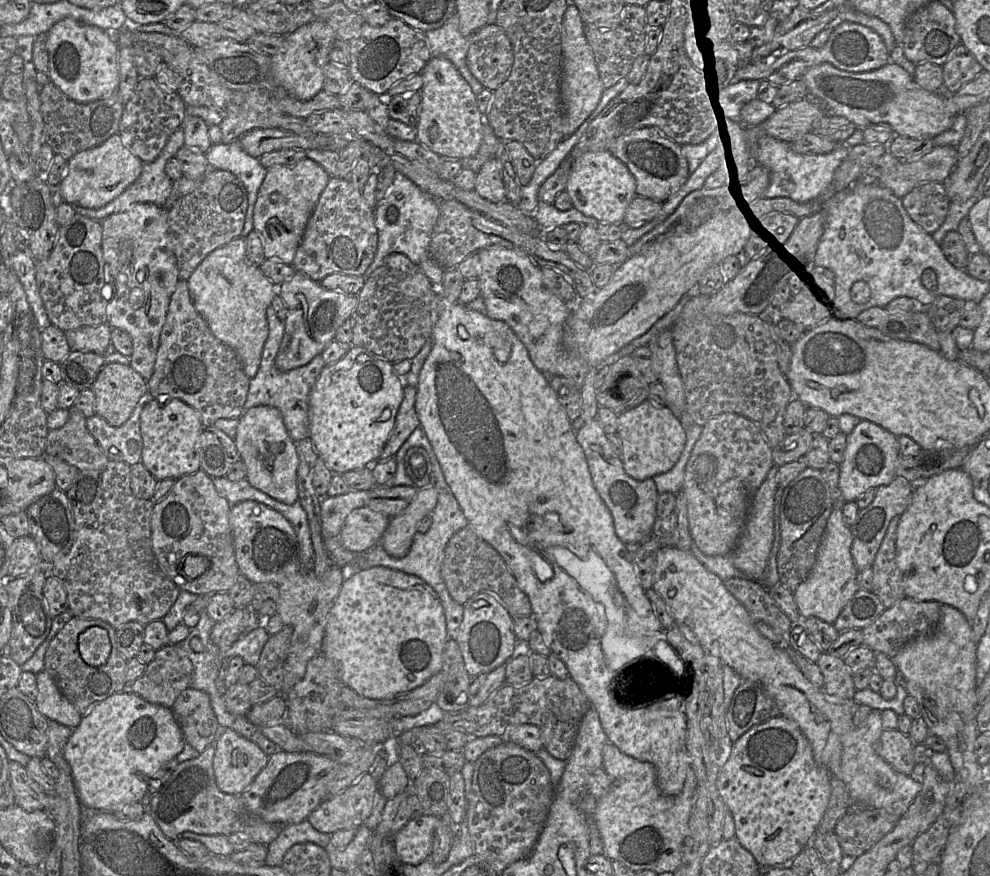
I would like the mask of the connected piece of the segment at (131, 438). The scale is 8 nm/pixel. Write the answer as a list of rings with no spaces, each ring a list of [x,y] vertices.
[[[145,400],[139,402],[130,418],[121,426],[111,426],[97,414],[88,417],[86,426],[97,440],[108,460],[125,462],[132,466],[141,461],[143,440],[140,417]]]

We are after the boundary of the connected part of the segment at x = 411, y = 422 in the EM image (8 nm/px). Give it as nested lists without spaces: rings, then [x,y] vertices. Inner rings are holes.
[[[406,385],[403,388],[403,400],[396,414],[395,425],[378,460],[394,457],[402,444],[419,426],[415,410],[416,388]]]

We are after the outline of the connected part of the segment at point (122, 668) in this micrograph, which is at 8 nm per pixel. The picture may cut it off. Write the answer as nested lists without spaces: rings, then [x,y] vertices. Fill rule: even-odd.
[[[74,616],[54,636],[49,644],[44,658],[44,670],[51,676],[62,695],[83,716],[91,706],[101,702],[112,694],[124,691],[126,682],[126,668],[128,661],[118,650],[116,629],[109,623],[94,618],[81,618]],[[90,626],[104,628],[109,635],[111,653],[105,664],[93,667],[87,665],[81,658],[78,649],[79,635]]]

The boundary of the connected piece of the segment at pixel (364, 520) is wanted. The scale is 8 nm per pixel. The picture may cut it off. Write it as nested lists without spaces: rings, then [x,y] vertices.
[[[368,506],[352,510],[346,517],[339,540],[343,547],[353,552],[368,550],[381,544],[381,538],[390,517],[371,510]]]

